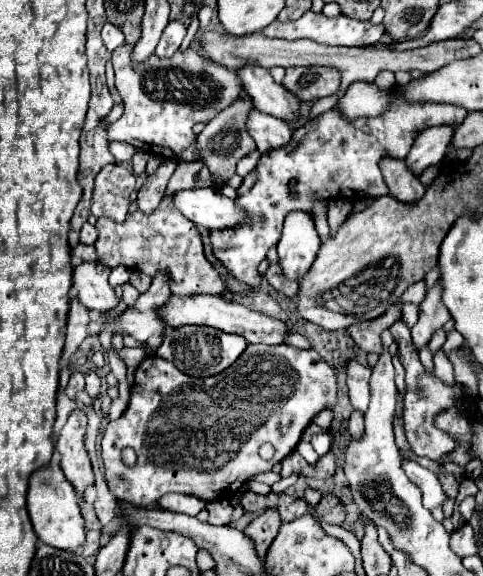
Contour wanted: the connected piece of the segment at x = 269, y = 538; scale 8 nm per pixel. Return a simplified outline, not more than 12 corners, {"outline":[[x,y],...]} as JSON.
{"outline":[[267,509],[243,533],[265,559],[277,537],[281,519],[277,509]]}

